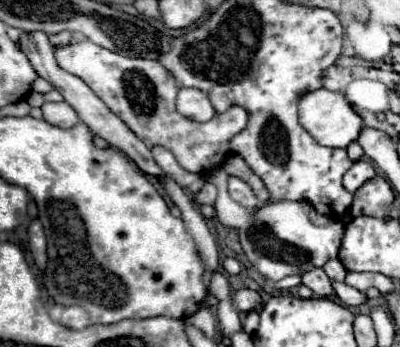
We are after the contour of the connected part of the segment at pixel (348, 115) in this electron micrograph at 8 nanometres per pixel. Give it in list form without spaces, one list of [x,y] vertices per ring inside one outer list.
[[[325,88],[309,92],[301,98],[299,122],[319,144],[331,146],[331,148],[347,148],[351,142],[357,142],[357,136],[365,126],[361,116],[353,110],[353,106],[347,102],[347,98],[341,92],[331,92]]]

